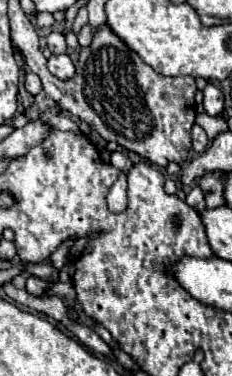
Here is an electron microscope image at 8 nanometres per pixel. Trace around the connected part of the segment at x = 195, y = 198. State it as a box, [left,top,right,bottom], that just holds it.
[186,186,206,212]

